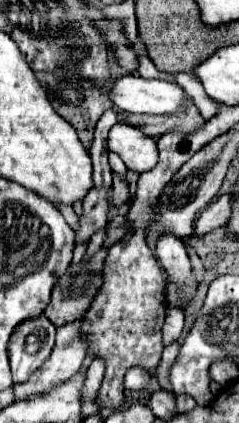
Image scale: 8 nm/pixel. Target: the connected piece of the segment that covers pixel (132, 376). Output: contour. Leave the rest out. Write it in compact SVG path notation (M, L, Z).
M130 369L126 373L126 379L124 379L124 385L126 389L144 389L152 379L152 373L144 371L144 369Z

